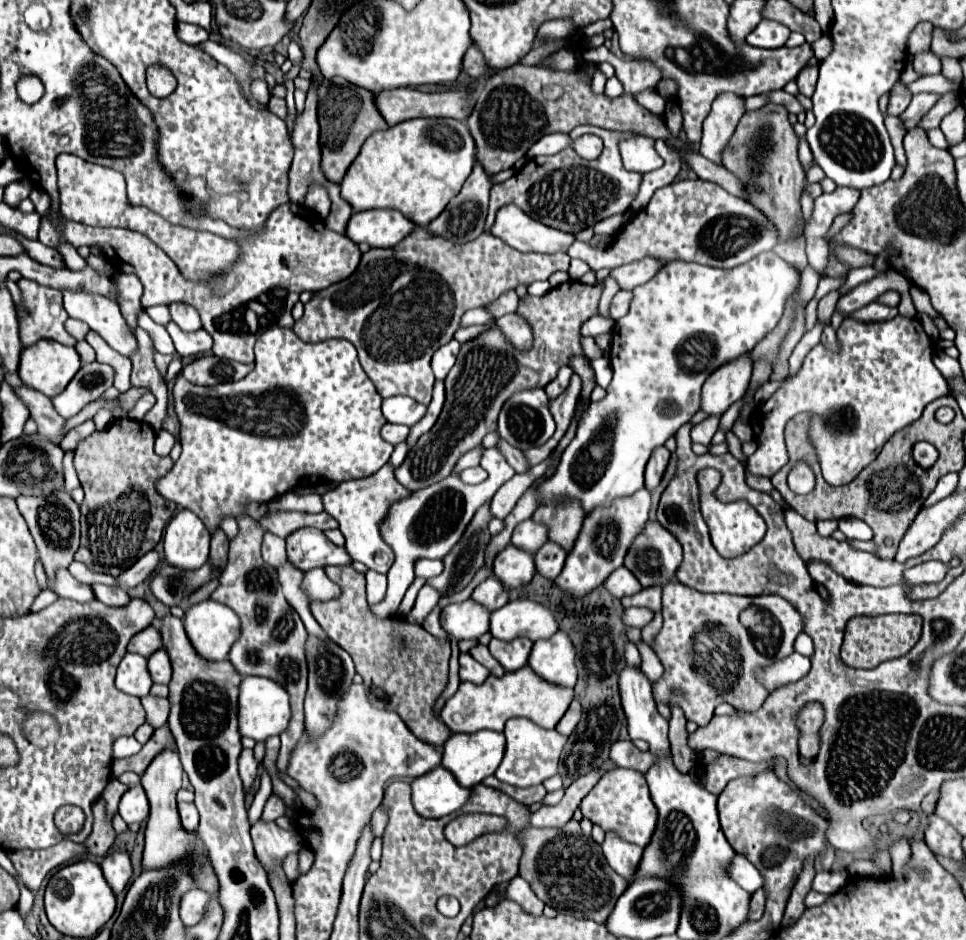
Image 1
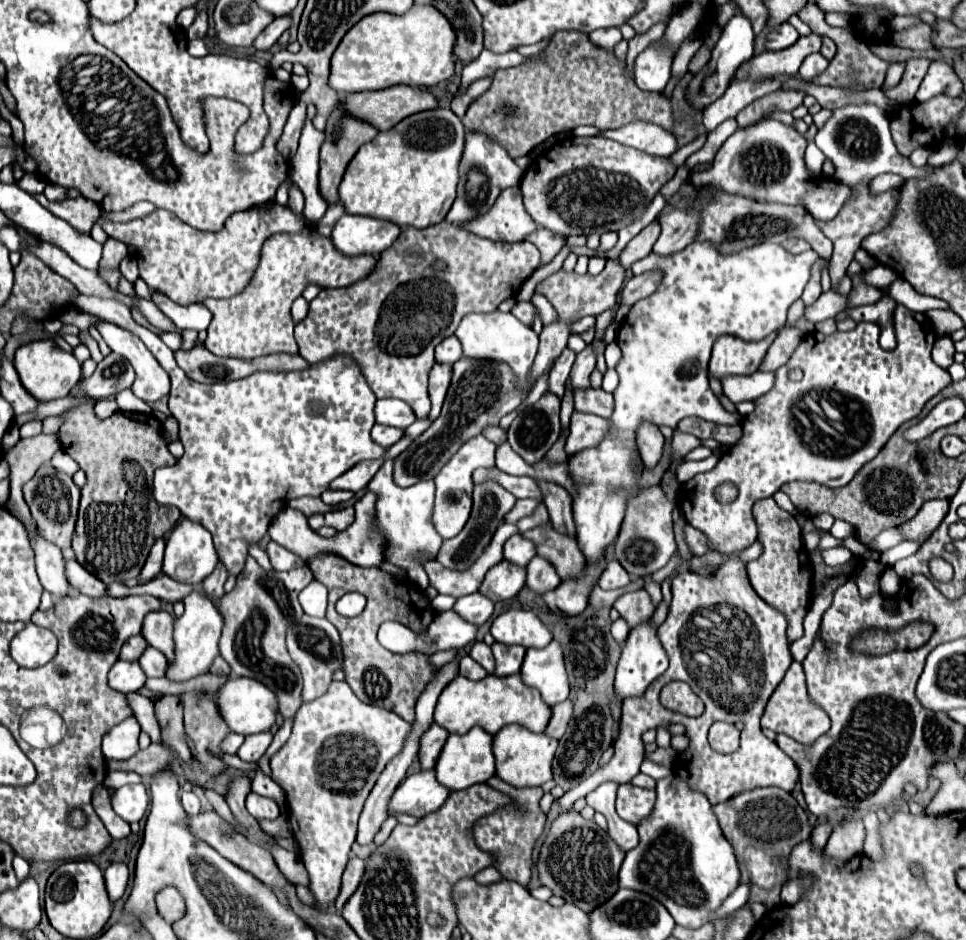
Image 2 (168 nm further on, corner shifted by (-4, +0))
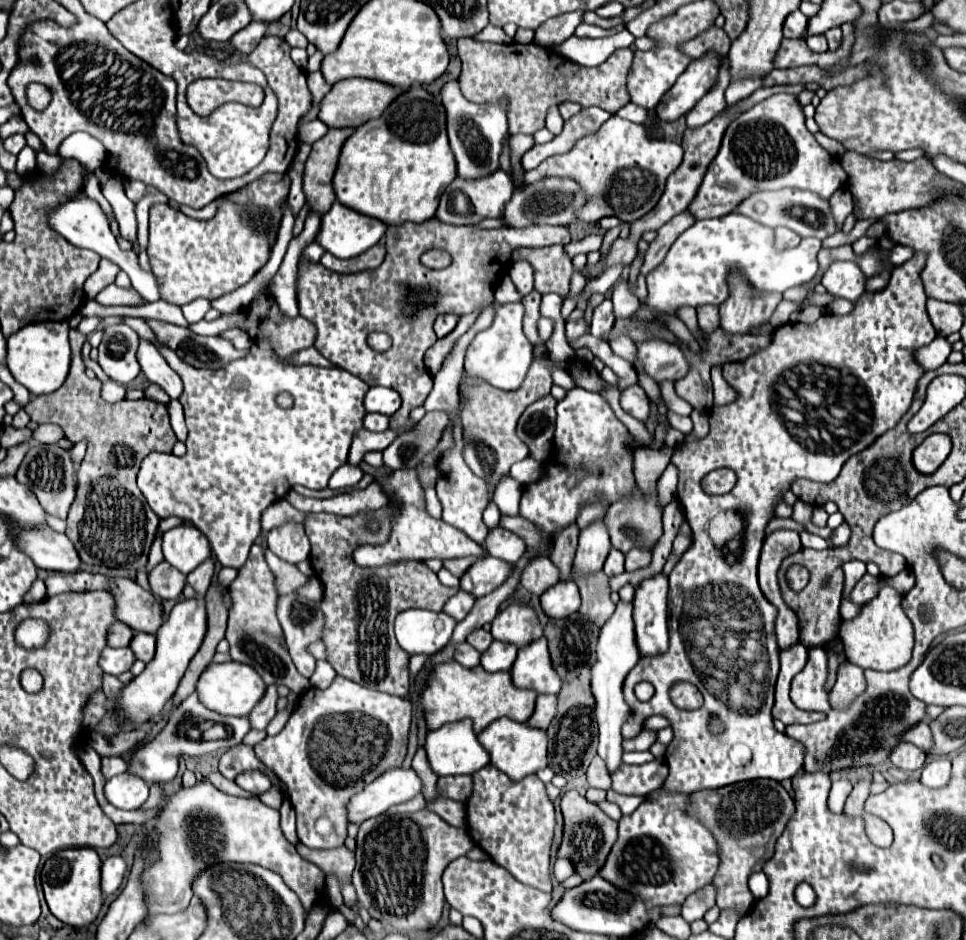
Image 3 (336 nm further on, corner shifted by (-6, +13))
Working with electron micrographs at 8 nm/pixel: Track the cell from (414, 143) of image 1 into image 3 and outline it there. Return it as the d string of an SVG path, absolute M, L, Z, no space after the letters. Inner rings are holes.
M411 85L397 95L381 117L359 125L343 143L337 171L333 175L333 189L337 201L345 207L375 217L385 225L403 225L405 221L423 223L437 211L441 191L457 177L457 165L449 151L449 139L445 135L445 109L441 101L427 93L421 85Z

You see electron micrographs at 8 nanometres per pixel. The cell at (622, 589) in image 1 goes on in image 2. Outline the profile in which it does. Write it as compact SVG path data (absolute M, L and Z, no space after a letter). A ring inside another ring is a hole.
M609 560L603 578L599 580L599 586L603 590L615 590L615 588L625 588L629 584L631 584L631 576L627 574L627 570L617 560Z

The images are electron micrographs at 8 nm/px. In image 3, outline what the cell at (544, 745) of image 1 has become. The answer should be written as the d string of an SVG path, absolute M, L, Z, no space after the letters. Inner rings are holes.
M503 717L503 719L491 723L487 729L483 729L477 735L477 739L485 747L485 751L489 753L489 757L491 757L489 763L513 781L521 781L529 773L537 773L539 769L547 767L545 731L537 731L535 727L529 727L525 723L517 723L517 721L511 721L511 719Z

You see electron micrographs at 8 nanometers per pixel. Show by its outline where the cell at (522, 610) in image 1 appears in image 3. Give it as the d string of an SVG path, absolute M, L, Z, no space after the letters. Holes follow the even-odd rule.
M509 605L491 623L491 635L497 641L513 643L517 649L543 637L535 611L527 605Z

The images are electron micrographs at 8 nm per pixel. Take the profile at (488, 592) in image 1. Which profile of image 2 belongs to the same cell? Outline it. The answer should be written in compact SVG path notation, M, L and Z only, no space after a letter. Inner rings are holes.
M473 592L473 594L461 596L455 602L453 610L459 612L459 616L463 616L467 622L481 626L483 622L487 622L491 618L491 614L495 610L495 602L481 592Z

